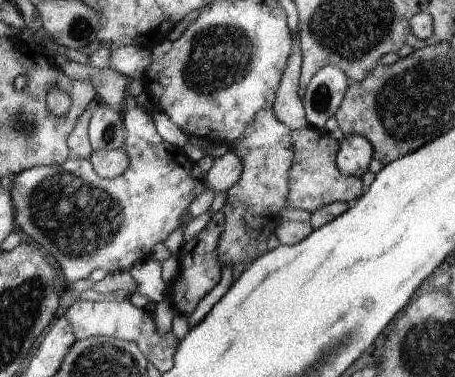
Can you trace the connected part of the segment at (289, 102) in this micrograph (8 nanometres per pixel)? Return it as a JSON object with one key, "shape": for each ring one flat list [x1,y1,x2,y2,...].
{"shape":[[291,34,291,56,287,60,281,84,272,106,275,118,290,131,300,131,308,127,301,99,298,96,300,71,302,68,302,49,300,34]]}

